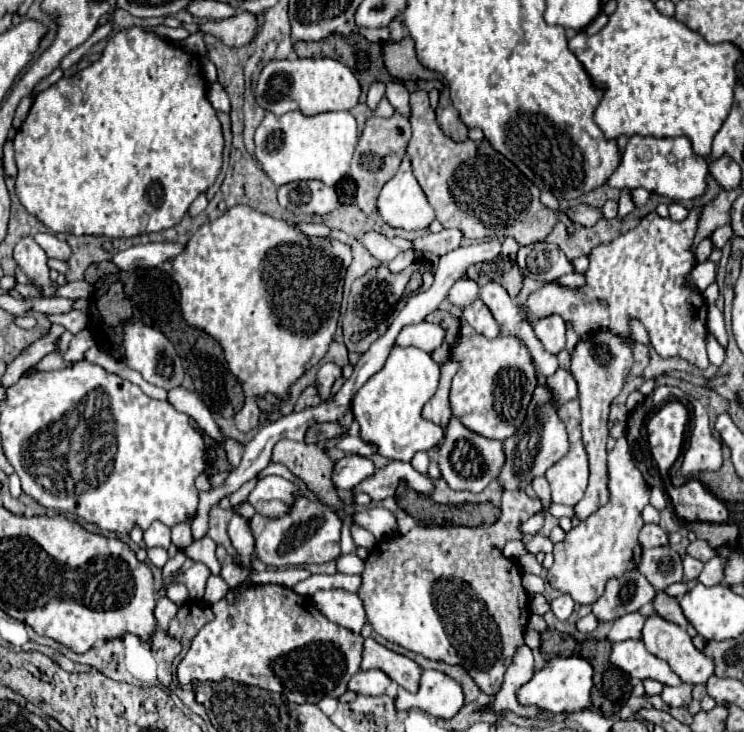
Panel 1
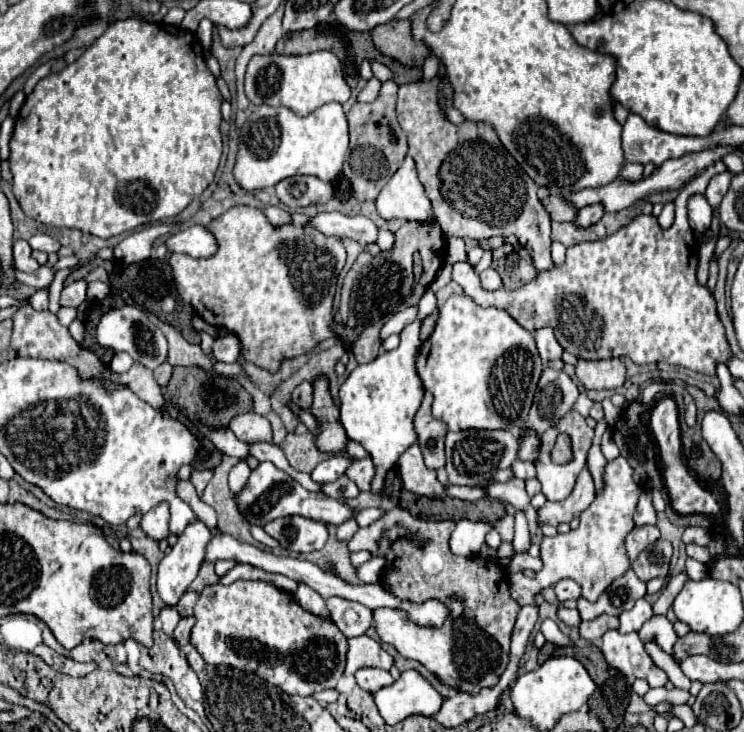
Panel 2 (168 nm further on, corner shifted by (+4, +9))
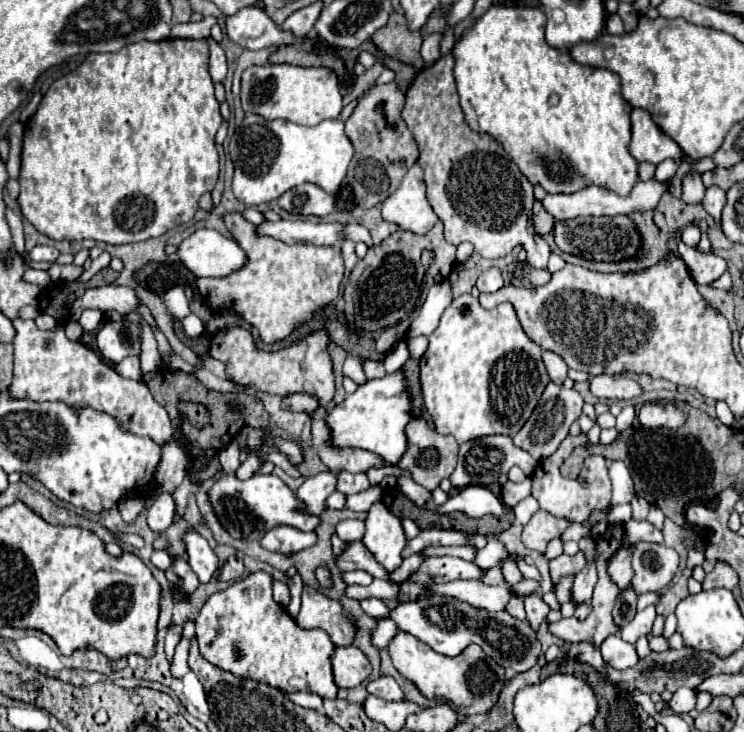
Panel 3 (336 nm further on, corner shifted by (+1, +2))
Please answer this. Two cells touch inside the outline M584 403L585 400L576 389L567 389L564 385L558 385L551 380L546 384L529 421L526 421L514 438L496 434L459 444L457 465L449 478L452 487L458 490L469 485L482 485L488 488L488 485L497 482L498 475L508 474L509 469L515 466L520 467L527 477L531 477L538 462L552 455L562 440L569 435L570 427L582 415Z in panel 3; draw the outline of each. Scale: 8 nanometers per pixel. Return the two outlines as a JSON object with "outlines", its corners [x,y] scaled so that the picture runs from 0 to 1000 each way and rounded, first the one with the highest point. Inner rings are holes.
{"outlines":[[[[741,519],[734,525],[711,575],[707,575],[702,586],[691,594],[691,607],[710,616],[722,631],[738,624],[750,613],[755,601],[765,594],[765,586],[770,578],[781,570],[785,551],[786,546],[774,531],[762,531],[758,526],[750,526]]],[[[671,593],[655,594],[655,597],[642,597],[628,605],[617,607],[614,635],[603,656],[608,665],[616,669],[621,669],[630,663],[648,663],[656,667],[656,663],[668,658],[669,649],[683,648],[688,638],[699,638],[708,652],[714,652],[722,635],[723,631],[712,623],[710,616],[704,616],[704,613],[699,613],[691,607],[688,597]]]]}

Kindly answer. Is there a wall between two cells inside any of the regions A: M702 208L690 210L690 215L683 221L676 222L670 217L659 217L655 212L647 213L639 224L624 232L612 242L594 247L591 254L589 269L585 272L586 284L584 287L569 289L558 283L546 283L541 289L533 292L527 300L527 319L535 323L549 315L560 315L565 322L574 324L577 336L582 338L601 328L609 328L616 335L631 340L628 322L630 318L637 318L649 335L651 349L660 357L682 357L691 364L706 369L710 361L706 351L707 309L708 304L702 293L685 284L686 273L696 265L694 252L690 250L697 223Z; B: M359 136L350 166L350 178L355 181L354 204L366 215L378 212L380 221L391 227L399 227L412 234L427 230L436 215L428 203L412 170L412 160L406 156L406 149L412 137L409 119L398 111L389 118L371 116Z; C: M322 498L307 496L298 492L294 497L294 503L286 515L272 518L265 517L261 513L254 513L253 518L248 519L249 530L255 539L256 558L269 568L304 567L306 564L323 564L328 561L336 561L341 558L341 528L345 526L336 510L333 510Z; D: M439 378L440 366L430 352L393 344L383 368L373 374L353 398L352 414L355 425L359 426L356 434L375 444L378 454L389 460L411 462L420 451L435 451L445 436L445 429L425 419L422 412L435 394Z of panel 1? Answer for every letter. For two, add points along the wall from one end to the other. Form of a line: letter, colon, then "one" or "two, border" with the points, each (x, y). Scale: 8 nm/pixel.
A: one
B: two, border (405, 155), (400, 160), (392, 177), (381, 187), (375, 201), (377, 210)
C: one
D: one

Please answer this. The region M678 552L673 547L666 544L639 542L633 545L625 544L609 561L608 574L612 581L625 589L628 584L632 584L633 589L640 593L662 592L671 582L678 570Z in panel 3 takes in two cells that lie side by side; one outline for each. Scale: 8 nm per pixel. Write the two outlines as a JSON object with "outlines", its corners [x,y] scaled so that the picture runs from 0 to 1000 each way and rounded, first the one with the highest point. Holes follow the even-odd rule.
{"outlines":[[[[859,740],[851,743],[849,801],[860,810],[890,809],[911,779],[911,754],[895,743]]],[[[840,743],[819,766],[817,784],[833,806],[840,805],[849,795],[849,764],[851,746]]]]}

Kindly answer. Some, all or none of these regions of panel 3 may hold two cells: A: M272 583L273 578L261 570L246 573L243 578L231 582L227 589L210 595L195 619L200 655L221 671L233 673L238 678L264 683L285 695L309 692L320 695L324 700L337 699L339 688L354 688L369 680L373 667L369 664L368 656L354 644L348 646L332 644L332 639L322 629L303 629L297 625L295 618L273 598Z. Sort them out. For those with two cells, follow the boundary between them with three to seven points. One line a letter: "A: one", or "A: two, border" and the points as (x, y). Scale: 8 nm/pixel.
A: two, border (336, 646), (331, 657), (331, 671), (333, 681), (339, 687)

